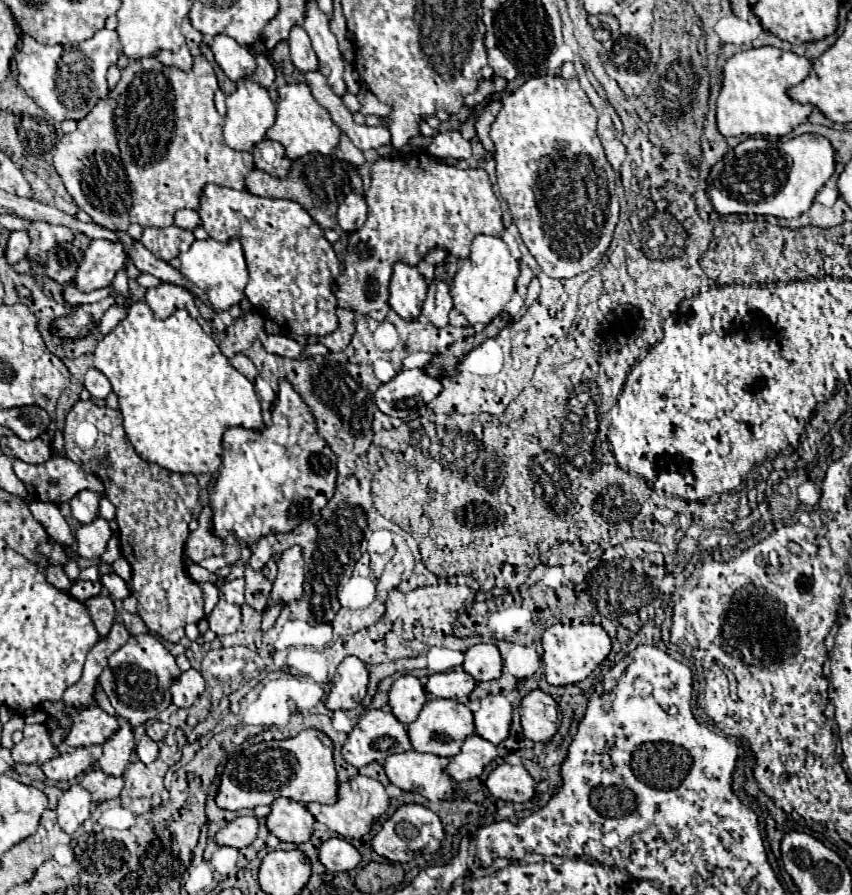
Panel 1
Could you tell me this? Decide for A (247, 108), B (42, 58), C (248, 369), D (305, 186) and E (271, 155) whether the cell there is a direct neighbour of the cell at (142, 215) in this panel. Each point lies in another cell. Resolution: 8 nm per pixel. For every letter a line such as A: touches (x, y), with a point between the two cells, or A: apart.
A: touches (225, 141)
B: touches (93, 107)
C: apart
D: touches (246, 177)
E: touches (253, 159)

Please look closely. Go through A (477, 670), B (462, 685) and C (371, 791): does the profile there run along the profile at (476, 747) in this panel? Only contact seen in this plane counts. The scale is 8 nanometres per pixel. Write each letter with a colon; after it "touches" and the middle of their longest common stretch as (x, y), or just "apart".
A: apart
B: apart
C: apart

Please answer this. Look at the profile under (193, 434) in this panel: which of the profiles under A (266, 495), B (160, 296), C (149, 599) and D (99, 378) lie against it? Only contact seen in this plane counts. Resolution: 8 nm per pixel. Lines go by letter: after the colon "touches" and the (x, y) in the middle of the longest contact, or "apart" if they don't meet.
A: touches (222, 440)
B: touches (170, 314)
C: touches (143, 458)
D: touches (105, 376)

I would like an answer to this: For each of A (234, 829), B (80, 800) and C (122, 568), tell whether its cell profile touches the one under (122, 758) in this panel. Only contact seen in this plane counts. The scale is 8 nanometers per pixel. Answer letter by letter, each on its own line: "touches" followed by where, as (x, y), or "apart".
A: apart
B: apart
C: apart

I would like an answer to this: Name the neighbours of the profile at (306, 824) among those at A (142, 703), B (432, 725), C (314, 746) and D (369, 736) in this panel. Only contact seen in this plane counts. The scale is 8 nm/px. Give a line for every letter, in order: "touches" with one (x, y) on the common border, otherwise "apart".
A: apart
B: apart
C: touches (290, 799)
D: apart

